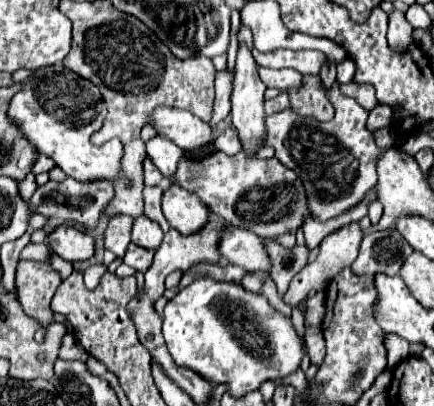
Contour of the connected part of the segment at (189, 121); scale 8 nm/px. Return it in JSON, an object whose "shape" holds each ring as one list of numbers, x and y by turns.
{"shape":[[158,106,158,110,150,114,146,124,152,126,158,132,158,136,164,136,176,142,182,150,194,150,214,140,214,132,206,122,178,108]]}

